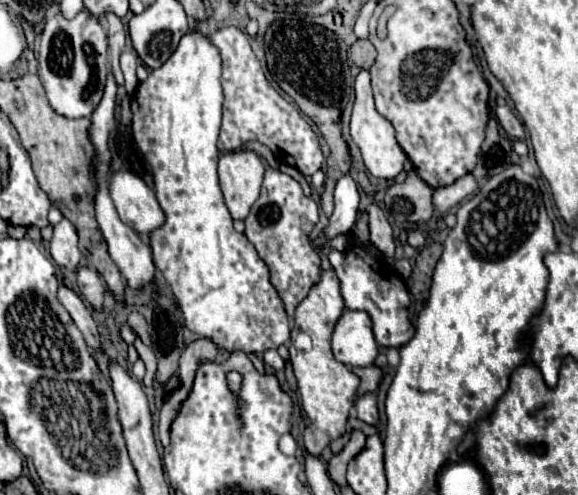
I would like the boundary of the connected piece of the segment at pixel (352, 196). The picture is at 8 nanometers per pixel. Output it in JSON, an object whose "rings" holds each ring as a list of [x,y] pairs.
{"rings":[[[345,174],[337,180],[335,186],[335,210],[333,216],[329,218],[329,228],[315,238],[313,246],[321,246],[325,240],[349,232],[357,220],[357,210],[359,210],[359,188],[357,182],[351,178],[351,174]]]}

